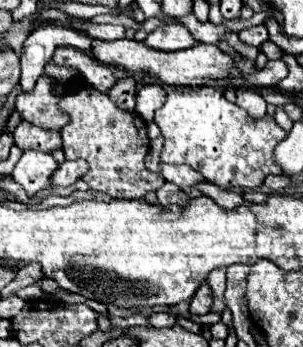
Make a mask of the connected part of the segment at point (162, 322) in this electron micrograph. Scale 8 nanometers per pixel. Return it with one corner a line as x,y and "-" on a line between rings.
156,312
148,316
148,322
156,328
166,328
166,326
174,326
176,324
176,316
174,314
166,314
166,312

